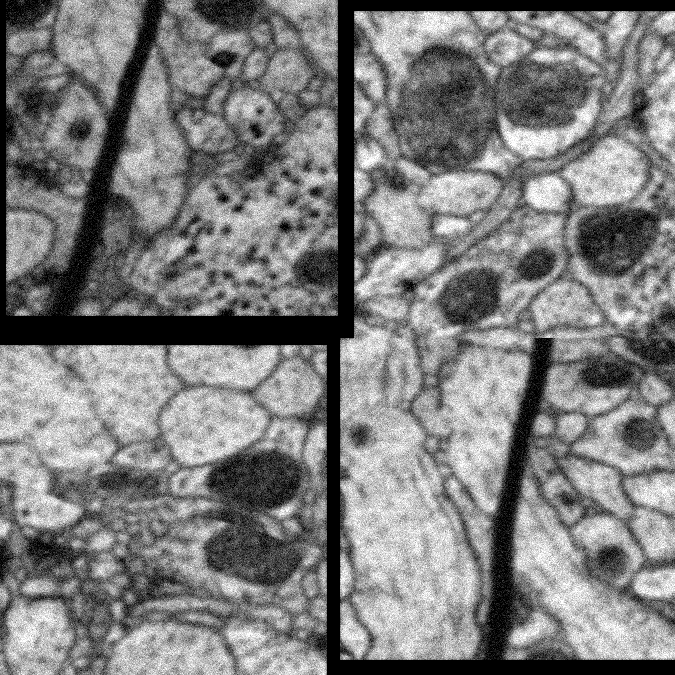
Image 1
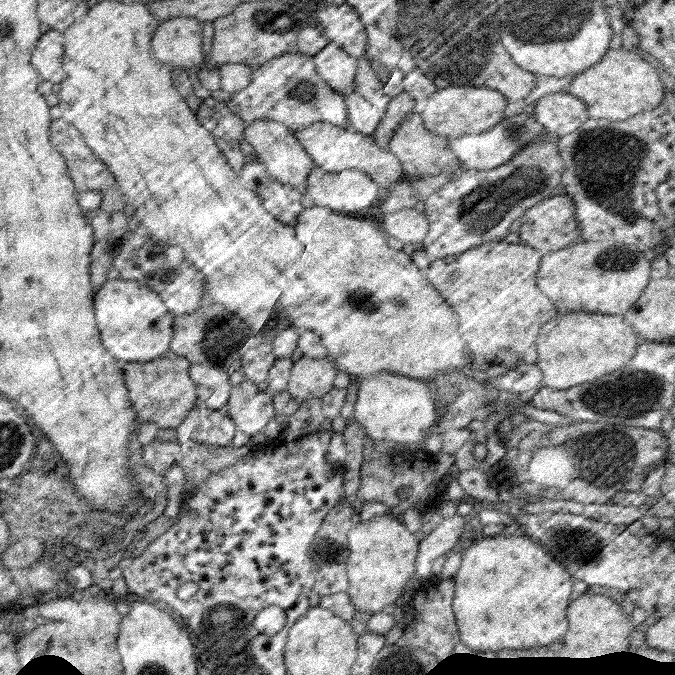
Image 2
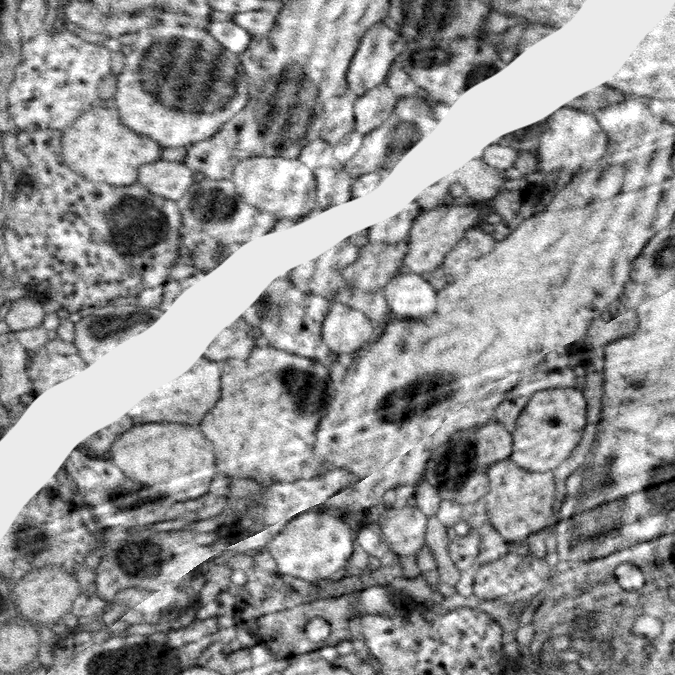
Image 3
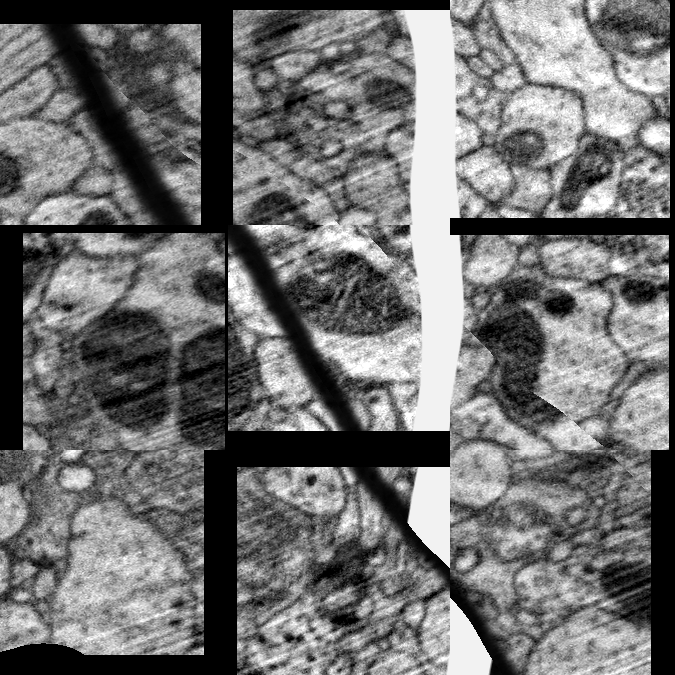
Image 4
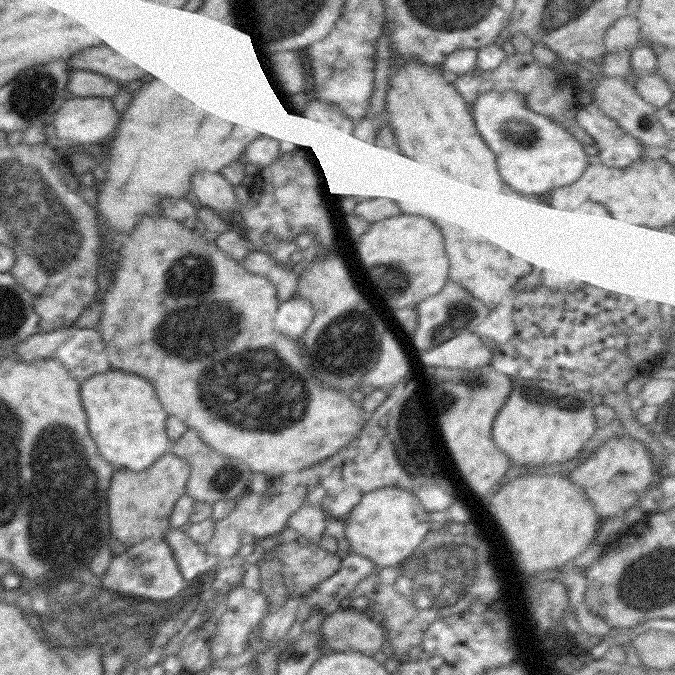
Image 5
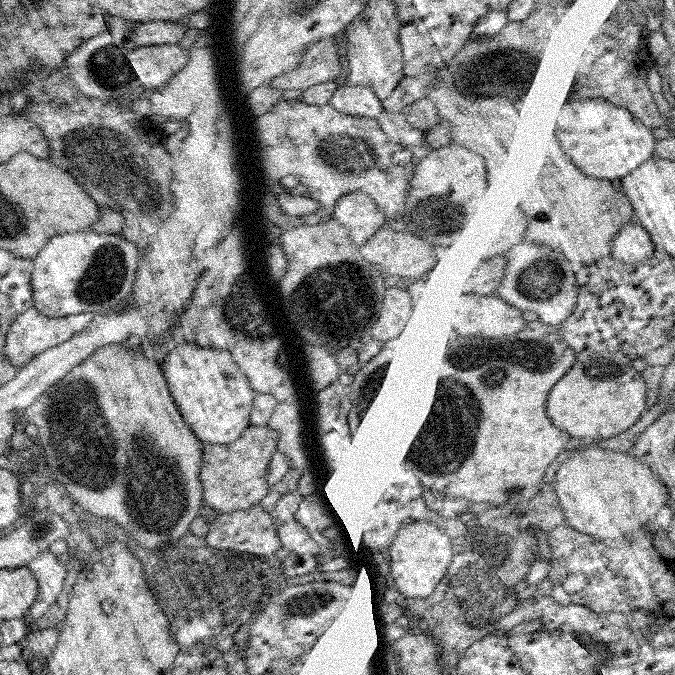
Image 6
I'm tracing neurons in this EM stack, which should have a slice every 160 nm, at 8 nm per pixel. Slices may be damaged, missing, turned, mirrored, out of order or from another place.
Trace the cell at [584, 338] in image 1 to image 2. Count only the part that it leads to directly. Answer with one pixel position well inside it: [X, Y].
[209, 3]

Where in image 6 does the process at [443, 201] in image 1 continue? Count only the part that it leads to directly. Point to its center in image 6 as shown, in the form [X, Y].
[451, 206]

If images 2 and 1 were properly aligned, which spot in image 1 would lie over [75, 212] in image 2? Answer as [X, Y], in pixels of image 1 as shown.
[460, 569]

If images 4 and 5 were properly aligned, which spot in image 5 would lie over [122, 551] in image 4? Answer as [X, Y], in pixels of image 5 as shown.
[6, 673]

